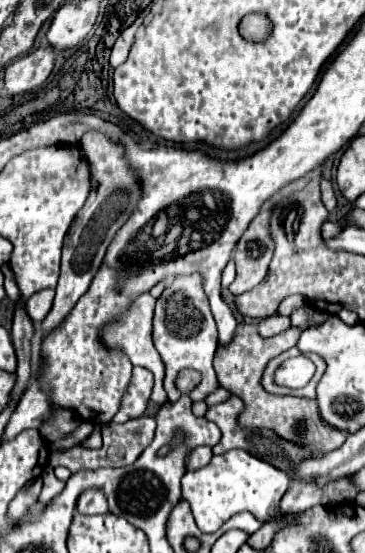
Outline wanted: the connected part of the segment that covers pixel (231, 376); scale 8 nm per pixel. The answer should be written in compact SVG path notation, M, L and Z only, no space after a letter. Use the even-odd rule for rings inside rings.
M238 325L234 339L228 345L218 347L216 357L214 357L214 371L218 375L220 385L244 401L244 409L238 415L240 427L272 429L278 437L288 439L290 443L296 443L300 447L308 447L312 451L312 457L318 457L318 455L324 455L324 453L330 453L338 447L342 447L346 441L346 433L328 425L320 417L320 411L318 411L318 405L314 399L300 399L300 397L290 397L290 395L286 395L286 397L270 395L260 385L264 365L272 357L294 347L304 329L306 329L306 325L288 327L286 331L270 337L270 339L264 339L258 335L256 325Z

